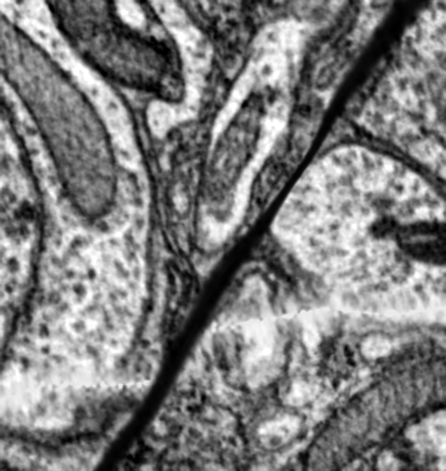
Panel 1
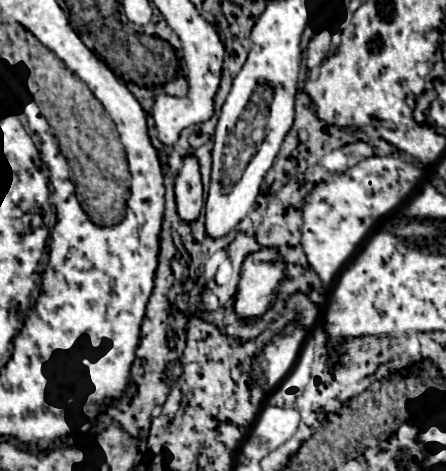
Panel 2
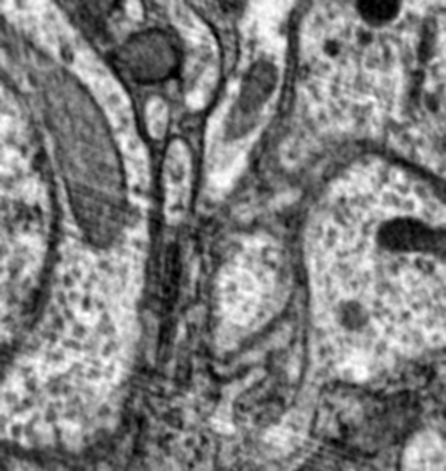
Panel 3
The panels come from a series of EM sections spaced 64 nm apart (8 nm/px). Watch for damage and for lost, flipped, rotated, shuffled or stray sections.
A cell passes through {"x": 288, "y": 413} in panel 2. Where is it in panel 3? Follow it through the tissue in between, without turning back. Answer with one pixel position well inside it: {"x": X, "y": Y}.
{"x": 394, "y": 273}

